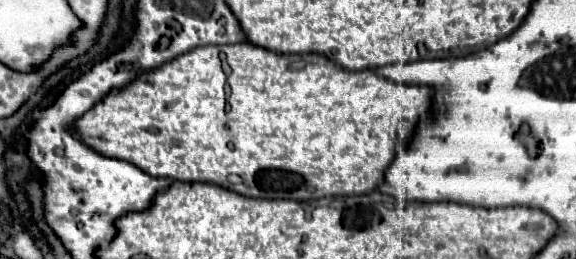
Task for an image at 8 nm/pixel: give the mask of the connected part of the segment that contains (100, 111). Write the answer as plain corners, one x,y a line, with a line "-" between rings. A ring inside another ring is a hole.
229,44
229,46
197,46
181,56
177,56
173,62
165,62
165,66
159,66
157,70
149,70
149,74
141,74
141,78
135,78
131,86
125,86
125,90
111,90
105,100
97,102
91,110
87,110
79,120
73,122
71,134
99,152
101,156
117,158
117,160
129,160
143,172
155,178
171,178
181,182
209,182
217,184
221,188
233,188
227,182
229,174
239,174
243,178
243,186
249,188
249,196
255,198
291,198
291,200
315,200
323,196
351,196
351,194
365,194
377,188
377,184
383,180
383,174
389,166
389,162
397,154
397,136
401,136
405,142
413,136
415,124
419,122
419,116
423,112
429,112
431,108
431,88
429,86
403,86
395,84
391,80
385,80
377,76
371,70
359,70
349,72
333,64
321,54
275,54
265,48
249,46
249,44
-
403,112
415,112
413,118
409,118
409,128
403,124
401,114

